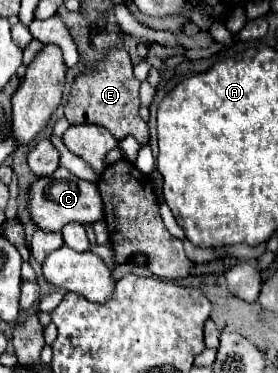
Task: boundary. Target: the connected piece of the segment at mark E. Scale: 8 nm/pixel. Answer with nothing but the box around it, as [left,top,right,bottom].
[66,51,148,143]

